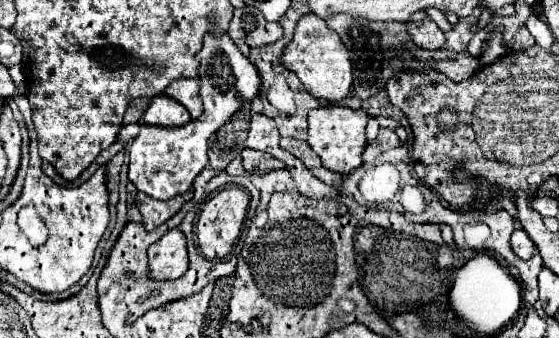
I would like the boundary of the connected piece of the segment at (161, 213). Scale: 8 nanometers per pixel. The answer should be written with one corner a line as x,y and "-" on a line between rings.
185,192
181,196
175,196
173,200
153,200
151,196
145,196
145,194
137,194
137,208
139,212
143,214
143,228
145,230
155,230
157,226
161,226
165,220
169,220
171,216
175,216
181,206
185,202
189,202
193,198
193,192

